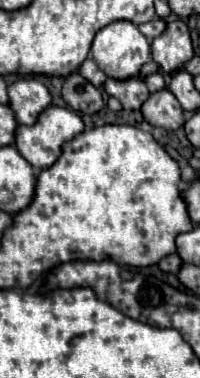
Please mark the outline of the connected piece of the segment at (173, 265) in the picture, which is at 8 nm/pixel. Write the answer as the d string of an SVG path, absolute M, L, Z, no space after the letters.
M174 253L174 255L164 257L164 259L158 263L158 267L160 267L162 271L166 271L166 273L178 273L178 269L182 267L182 259Z

